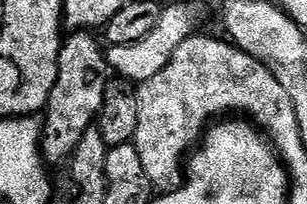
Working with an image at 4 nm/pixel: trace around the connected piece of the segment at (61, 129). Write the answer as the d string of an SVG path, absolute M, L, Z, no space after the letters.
M89 30L71 33L60 48L60 64L56 88L48 96L42 129L42 156L47 163L65 163L74 154L84 132L97 123L104 104L104 92L112 80L112 71L106 59L106 50L98 47L95 35Z

